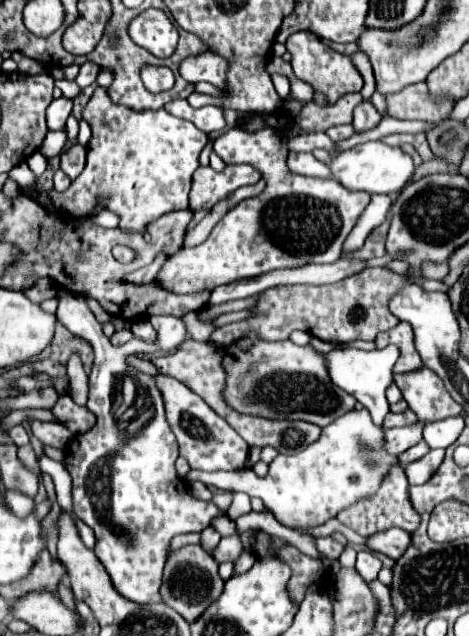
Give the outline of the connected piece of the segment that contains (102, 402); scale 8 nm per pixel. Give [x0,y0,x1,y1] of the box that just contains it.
[56,289,226,603]

